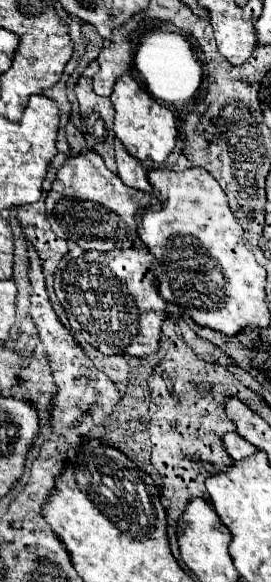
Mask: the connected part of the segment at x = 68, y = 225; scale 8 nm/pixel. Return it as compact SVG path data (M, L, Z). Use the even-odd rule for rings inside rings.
M87 151L69 157L57 171L53 187L45 199L47 217L51 229L67 239L75 241L81 249L111 251L115 247L141 247L133 215L139 207L155 205L159 199L151 193L141 193L127 187L117 173L109 171L99 153Z

